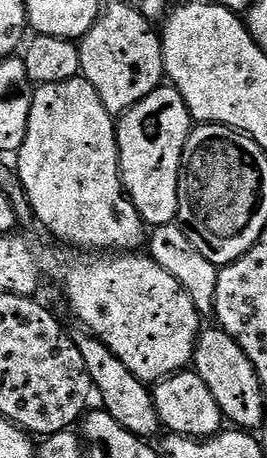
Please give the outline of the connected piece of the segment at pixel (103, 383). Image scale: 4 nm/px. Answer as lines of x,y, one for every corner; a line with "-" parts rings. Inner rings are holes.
80,330
80,333
75,333
74,339
82,354
82,362
86,362
86,370
92,379
95,395
98,400
100,396
101,402
104,403
101,404
103,411
108,412
110,418
114,418
114,422
118,422
118,426
122,426
130,434
141,438
152,438
148,436
156,435
159,437
162,425
158,418
158,410
154,406
152,388
145,381
130,374
130,370
126,370
126,365
91,332

